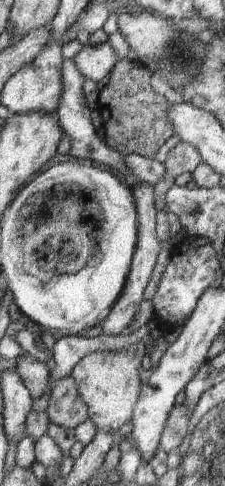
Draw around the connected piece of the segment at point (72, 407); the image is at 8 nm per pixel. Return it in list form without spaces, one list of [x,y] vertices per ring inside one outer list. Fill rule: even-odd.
[[[71,374],[55,382],[46,413],[50,423],[67,429],[75,429],[89,418],[88,407],[80,398]]]

